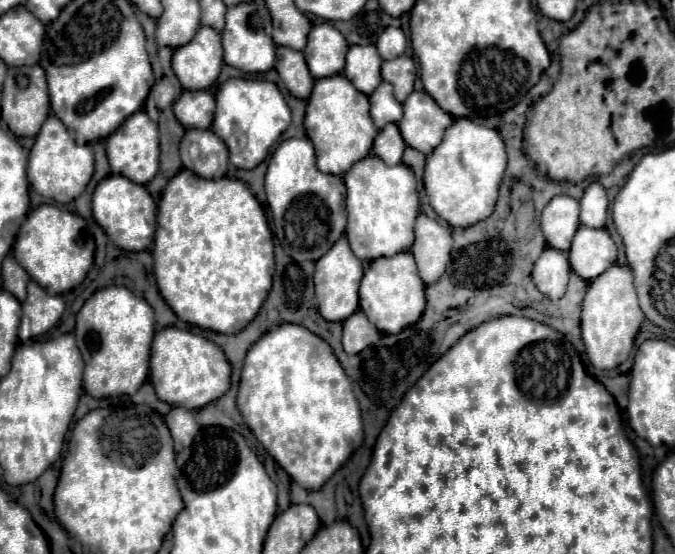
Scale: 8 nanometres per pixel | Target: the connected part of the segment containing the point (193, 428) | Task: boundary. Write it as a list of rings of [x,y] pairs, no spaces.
[[[172,408],[166,414],[166,424],[168,424],[170,434],[174,438],[174,450],[176,452],[180,452],[188,444],[192,444],[194,436],[200,430],[200,426],[198,426],[198,422],[194,418],[194,412],[186,410],[186,408]]]

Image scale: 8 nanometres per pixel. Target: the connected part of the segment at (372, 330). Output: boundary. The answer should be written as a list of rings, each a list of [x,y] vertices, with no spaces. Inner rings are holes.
[[[356,310],[348,320],[344,320],[344,336],[342,346],[348,354],[358,354],[364,348],[376,344],[380,340],[378,328],[364,316],[364,312]]]

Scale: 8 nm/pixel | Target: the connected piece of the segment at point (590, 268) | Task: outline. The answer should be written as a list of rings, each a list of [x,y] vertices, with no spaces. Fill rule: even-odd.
[[[580,226],[578,232],[576,232],[576,236],[574,236],[574,240],[572,240],[572,246],[568,250],[568,260],[570,260],[572,270],[580,278],[594,280],[604,270],[608,270],[610,266],[616,264],[616,244],[614,244],[614,240],[610,238],[610,234],[604,228],[594,230],[594,228],[588,228],[588,226]]]

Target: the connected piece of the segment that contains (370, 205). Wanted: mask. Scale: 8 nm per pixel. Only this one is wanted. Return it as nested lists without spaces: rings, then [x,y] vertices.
[[[366,156],[344,174],[344,182],[348,188],[346,238],[352,252],[360,260],[406,252],[412,246],[412,224],[420,208],[414,172],[406,164],[386,166],[378,156]]]

